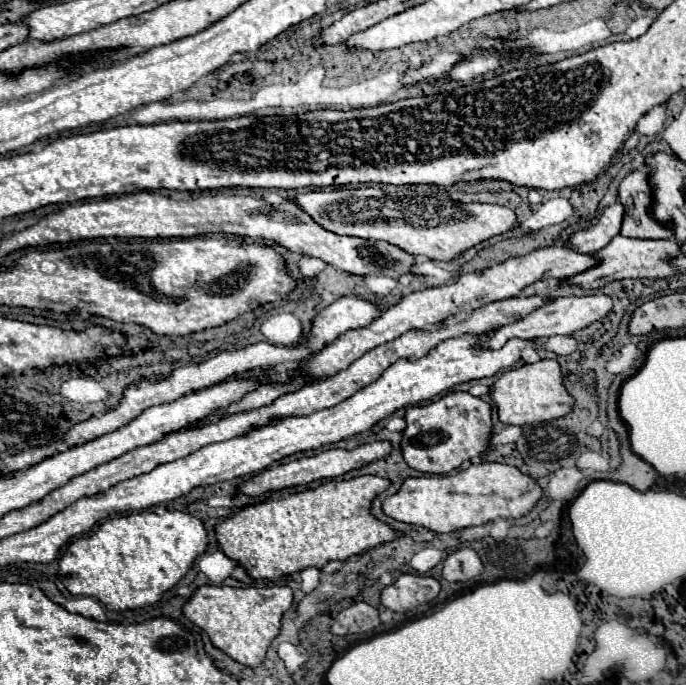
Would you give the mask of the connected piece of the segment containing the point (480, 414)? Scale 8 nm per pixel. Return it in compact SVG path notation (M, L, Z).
M451 392L427 406L411 406L411 408L407 408L405 422L407 422L407 426L405 426L403 438L401 438L401 454L411 468L415 468L419 472L427 472L427 474L449 474L451 470L459 468L465 460L479 458L489 448L489 434L493 428L491 406L487 402L483 402L481 398L475 398L467 392Z

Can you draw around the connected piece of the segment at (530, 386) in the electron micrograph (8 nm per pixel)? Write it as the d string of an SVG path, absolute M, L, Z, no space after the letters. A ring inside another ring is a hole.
M539 360L535 364L523 364L519 368L511 368L501 374L501 378L493 384L489 398L497 406L499 420L503 424L527 426L539 424L553 418L561 418L569 414L573 408L573 398L563 386L563 374L557 360Z

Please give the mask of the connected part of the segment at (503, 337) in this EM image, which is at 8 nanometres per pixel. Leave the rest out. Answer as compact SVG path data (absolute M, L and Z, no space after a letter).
M591 294L591 296L571 296L571 298L555 298L545 302L543 306L539 306L537 310L533 310L531 314L527 314L525 318L501 326L497 328L489 338L479 342L479 348L487 348L487 350L499 350L507 344L507 340L511 338L521 338L521 340L537 340L537 338L551 338L551 336L569 336L585 326L589 326L591 322L601 320L603 316L607 316L607 312L611 310L613 302L609 296L599 296L599 294Z

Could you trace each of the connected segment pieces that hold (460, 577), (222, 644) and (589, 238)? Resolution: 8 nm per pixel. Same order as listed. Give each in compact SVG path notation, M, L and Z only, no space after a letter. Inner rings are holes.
M459 548L443 562L443 578L449 582L463 582L483 572L483 564L473 548Z
M217 584L199 586L193 596L183 606L185 618L195 626L205 630L211 644L225 652L229 658L257 668L265 660L269 642L279 634L281 616L289 610L293 602L293 592L289 586L267 586L267 588L229 588Z
M615 202L613 206L607 206L599 216L597 216L597 224L585 228L585 230L577 230L573 232L563 246L581 254L593 254L597 250L601 250L603 246L607 246L611 242L611 238L615 238L619 234L621 228L621 220L623 220L623 206L619 202Z

